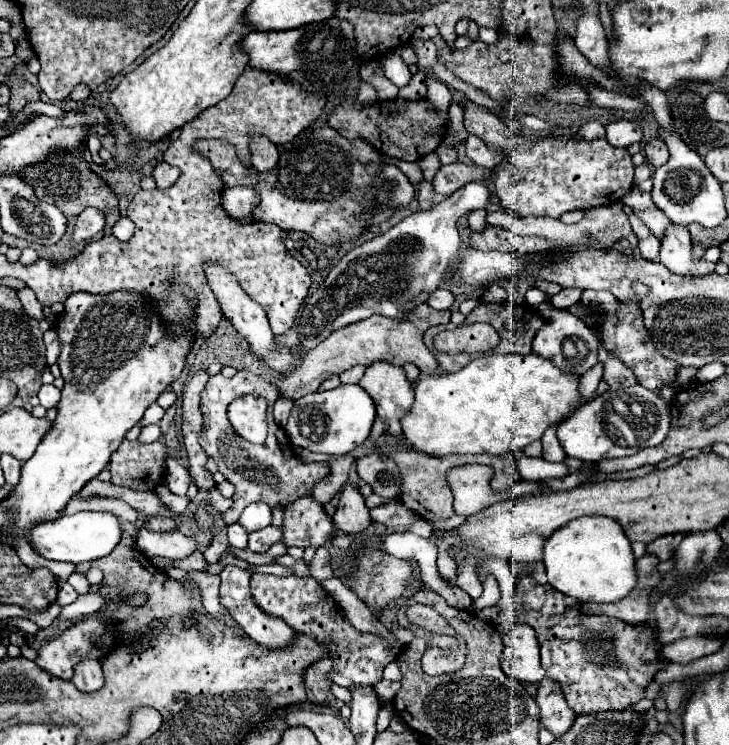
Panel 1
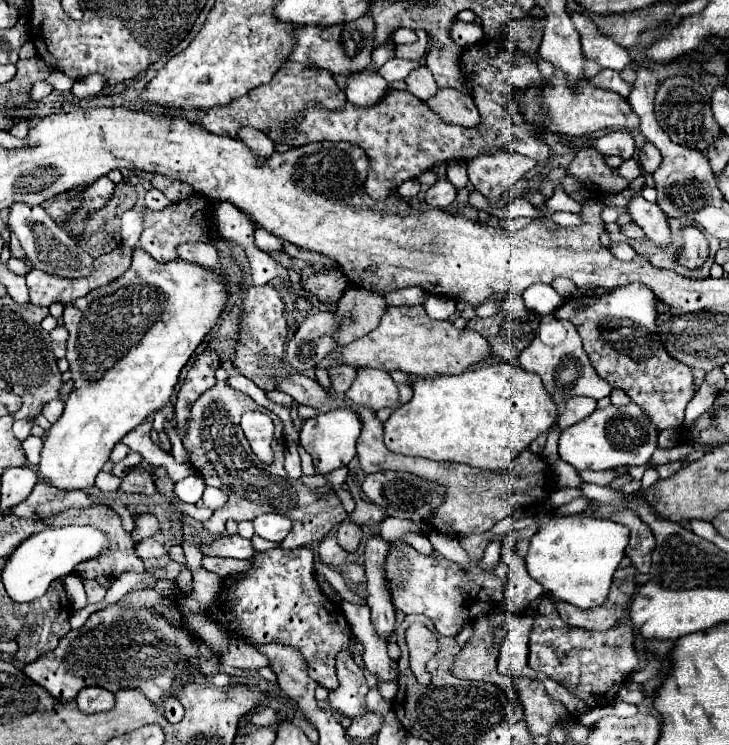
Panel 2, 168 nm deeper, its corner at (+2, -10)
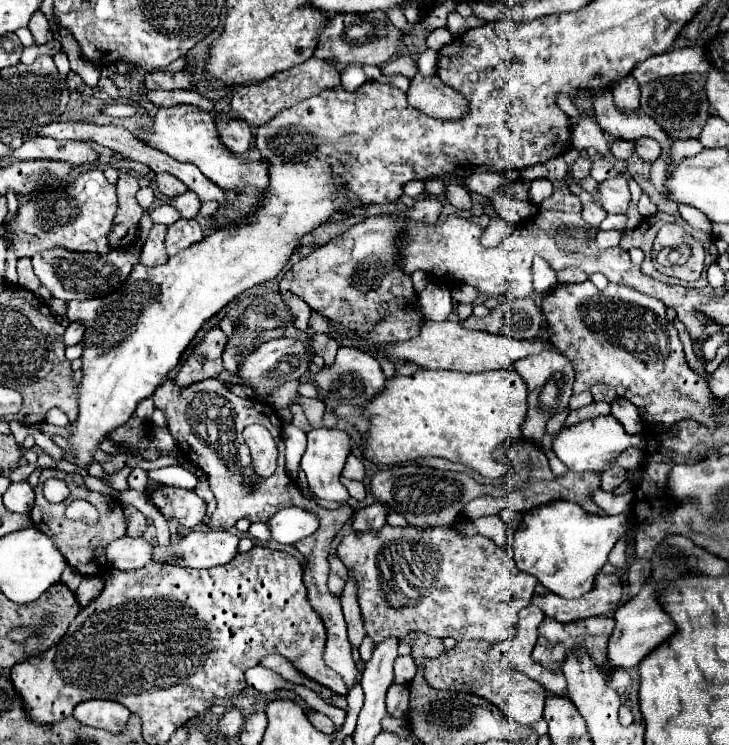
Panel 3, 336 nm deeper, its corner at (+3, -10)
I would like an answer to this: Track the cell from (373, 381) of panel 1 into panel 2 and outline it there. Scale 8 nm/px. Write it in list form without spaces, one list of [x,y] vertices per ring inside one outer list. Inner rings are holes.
[[[377,368],[357,370],[357,378],[353,386],[347,390],[347,398],[355,404],[379,412],[381,408],[397,408],[399,406],[399,390],[393,378]]]

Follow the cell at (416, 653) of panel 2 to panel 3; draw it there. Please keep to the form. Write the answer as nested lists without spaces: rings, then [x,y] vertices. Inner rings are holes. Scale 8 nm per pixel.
[[[462,640],[452,650],[446,650],[442,656],[424,662],[426,680],[436,690],[452,690],[486,698],[512,720],[520,724],[534,724],[536,720],[542,718],[546,690],[542,694],[542,686],[536,680],[510,668],[506,658],[508,650],[510,642],[486,644],[482,640]]]

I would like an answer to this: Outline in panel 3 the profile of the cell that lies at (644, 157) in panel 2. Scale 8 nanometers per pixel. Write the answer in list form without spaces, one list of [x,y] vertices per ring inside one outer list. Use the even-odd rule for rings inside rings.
[[[638,138],[634,144],[636,144],[636,154],[644,162],[654,162],[658,158],[658,154],[660,154],[660,146],[652,138]]]

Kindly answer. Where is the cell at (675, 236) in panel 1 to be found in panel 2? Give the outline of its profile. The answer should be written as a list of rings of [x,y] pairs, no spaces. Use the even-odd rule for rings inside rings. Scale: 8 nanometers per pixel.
[[[635,196],[627,206],[633,222],[637,222],[645,236],[655,242],[659,248],[673,246],[673,234],[669,228],[667,216],[661,212],[661,208],[655,202],[647,202],[643,196]]]

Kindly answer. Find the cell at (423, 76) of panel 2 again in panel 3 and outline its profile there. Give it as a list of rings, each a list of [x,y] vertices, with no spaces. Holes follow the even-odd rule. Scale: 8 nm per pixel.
[[[424,50],[418,58],[418,72],[422,72],[424,76],[432,76],[436,74],[436,52],[434,50]]]

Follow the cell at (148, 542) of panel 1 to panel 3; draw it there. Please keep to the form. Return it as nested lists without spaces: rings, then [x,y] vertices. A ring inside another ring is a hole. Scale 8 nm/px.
[[[122,536],[106,546],[106,558],[112,568],[136,570],[150,562],[150,548],[152,544],[144,538]]]

